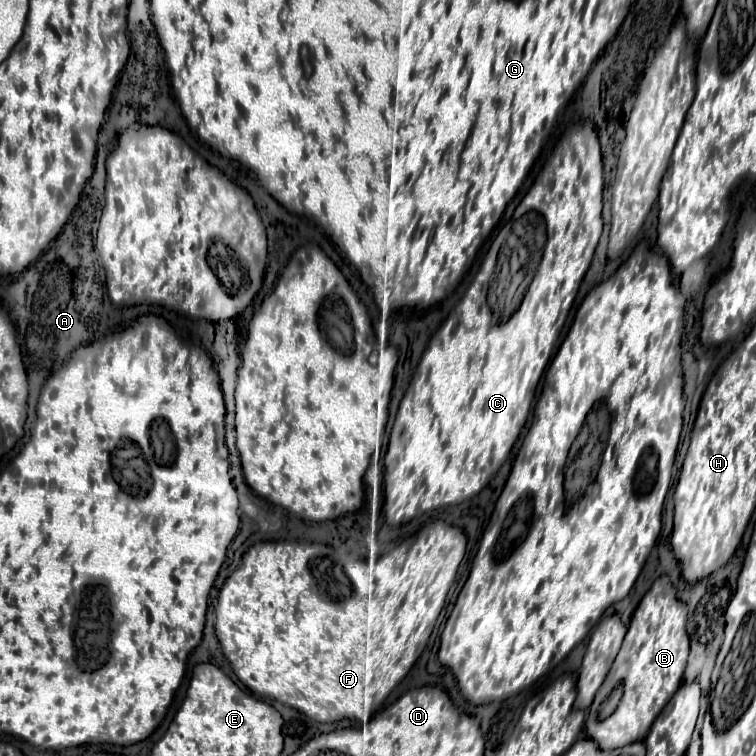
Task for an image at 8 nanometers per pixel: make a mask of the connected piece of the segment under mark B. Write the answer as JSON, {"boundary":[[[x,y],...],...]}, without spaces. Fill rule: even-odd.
{"boundary":[[[661,576],[653,582],[647,594],[641,598],[637,610],[631,616],[629,630],[625,634],[623,646],[603,680],[595,700],[589,708],[585,728],[587,734],[603,748],[613,750],[627,746],[631,742],[643,740],[663,710],[667,700],[675,694],[681,684],[687,656],[689,656],[689,636],[687,636],[687,604],[677,598],[677,590],[669,576]],[[621,686],[621,698],[611,716],[603,718],[603,706],[615,688]]]}

